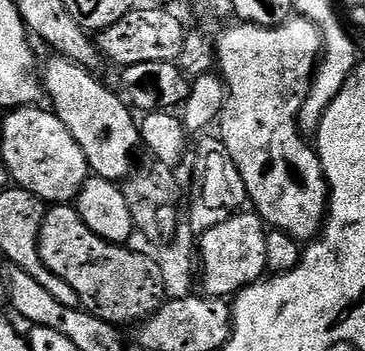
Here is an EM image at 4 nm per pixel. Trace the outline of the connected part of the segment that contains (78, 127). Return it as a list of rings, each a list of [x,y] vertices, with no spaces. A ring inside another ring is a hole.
[[[51,57],[41,67],[41,87],[51,98],[50,106],[65,129],[73,133],[73,141],[81,145],[87,166],[100,179],[122,181],[131,174],[136,162],[135,150],[140,150],[139,123],[122,94],[110,91],[95,76],[94,70],[77,65],[62,57]]]

